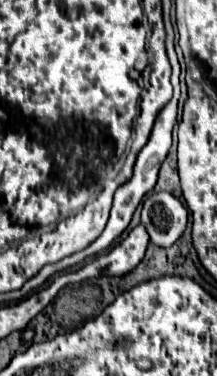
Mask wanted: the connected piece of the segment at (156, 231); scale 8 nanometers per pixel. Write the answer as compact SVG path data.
M172 192L150 194L142 202L142 224L156 246L172 246L186 228L186 208Z

